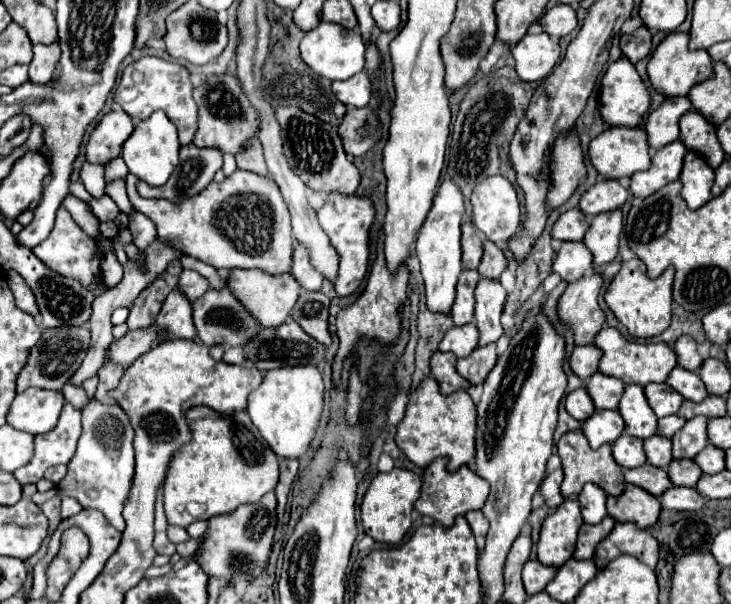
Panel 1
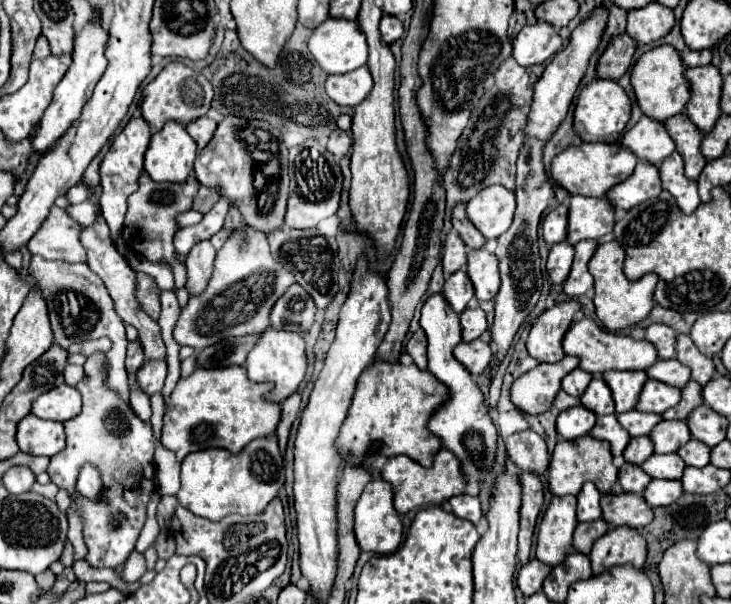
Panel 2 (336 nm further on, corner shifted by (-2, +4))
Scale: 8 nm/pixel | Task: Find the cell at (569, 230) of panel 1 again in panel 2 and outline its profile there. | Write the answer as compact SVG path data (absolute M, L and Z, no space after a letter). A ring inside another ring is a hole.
M560 204L552 212L548 212L548 216L544 218L542 236L544 236L546 244L552 246L552 244L566 240L566 232L568 232L568 208L564 204Z

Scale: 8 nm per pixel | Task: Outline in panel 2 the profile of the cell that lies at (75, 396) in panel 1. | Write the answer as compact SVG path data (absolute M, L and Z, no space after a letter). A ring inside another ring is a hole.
M68 364L68 366L66 366L66 372L64 372L64 378L66 378L66 384L76 386L78 380L82 380L82 366Z

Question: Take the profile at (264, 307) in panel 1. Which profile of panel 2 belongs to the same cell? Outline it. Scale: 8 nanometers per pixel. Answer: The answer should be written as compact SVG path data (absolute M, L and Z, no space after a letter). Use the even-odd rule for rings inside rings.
M246 228L248 248L240 250L238 240L242 234L232 234L226 244L216 252L214 272L208 288L202 296L190 296L188 306L180 312L174 328L174 340L180 346L192 346L202 350L222 338L260 334L270 326L270 308L278 302L278 296L294 284L294 274L280 266L268 248L268 240L262 232Z

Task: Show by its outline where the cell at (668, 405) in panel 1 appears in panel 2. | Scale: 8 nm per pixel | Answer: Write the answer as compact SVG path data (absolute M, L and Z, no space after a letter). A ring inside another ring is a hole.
M648 378L644 388L642 388L642 394L640 394L640 400L636 404L636 410L662 414L668 408L674 408L680 398L682 398L680 388L674 388L674 386L668 386L668 384L662 384L658 380Z

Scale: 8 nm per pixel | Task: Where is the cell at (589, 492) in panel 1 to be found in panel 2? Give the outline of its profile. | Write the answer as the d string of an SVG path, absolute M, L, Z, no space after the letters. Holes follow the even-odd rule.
M586 482L578 498L578 522L590 522L600 518L600 492L594 484Z

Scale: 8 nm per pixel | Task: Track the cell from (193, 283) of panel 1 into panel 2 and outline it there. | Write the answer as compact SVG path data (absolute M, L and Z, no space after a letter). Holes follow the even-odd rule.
M138 274L136 276L136 286L138 286L138 300L140 300L142 308L154 320L158 320L158 316L160 316L160 294L162 294L162 290L156 286L156 282L150 276L144 276L144 274Z

